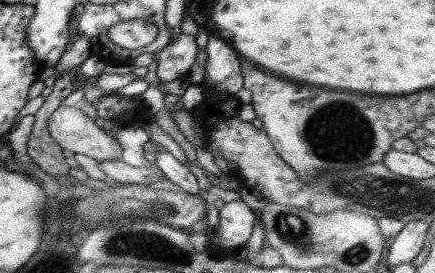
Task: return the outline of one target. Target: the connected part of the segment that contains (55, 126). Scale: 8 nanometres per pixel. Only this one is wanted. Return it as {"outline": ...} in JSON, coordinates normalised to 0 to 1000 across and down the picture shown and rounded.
{"outline":[[[140,385],[113,429],[110,473],[152,560],[195,564],[214,575],[225,604],[280,571],[280,535],[260,495],[218,458],[182,388]]]}

